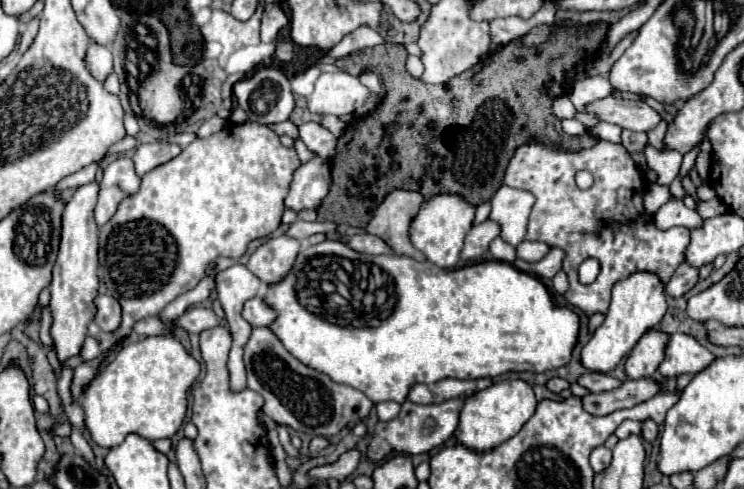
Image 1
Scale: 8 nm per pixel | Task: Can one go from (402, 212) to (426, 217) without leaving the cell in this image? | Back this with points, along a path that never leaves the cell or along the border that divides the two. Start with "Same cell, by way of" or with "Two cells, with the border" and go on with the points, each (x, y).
Two cells, with the border (425, 198), (421, 202), (420, 208), (417, 210), (416, 216), (410, 221), (409, 226), (410, 241), (416, 249), (419, 249), (424, 254), (425, 260)

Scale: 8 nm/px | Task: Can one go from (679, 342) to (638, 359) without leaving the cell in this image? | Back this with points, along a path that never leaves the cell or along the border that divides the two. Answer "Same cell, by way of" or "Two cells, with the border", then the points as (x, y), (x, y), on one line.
Two cells, with the border (659, 370), (660, 363), (662, 363), (665, 357), (664, 351), (670, 335)

